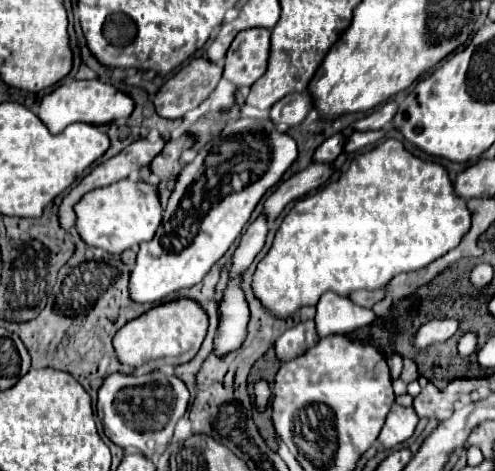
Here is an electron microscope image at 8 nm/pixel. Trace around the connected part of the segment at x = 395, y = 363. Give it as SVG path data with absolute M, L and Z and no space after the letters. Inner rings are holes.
M389 355L387 357L387 365L389 365L389 371L391 371L391 379L399 379L401 371L403 371L403 359L399 355Z

